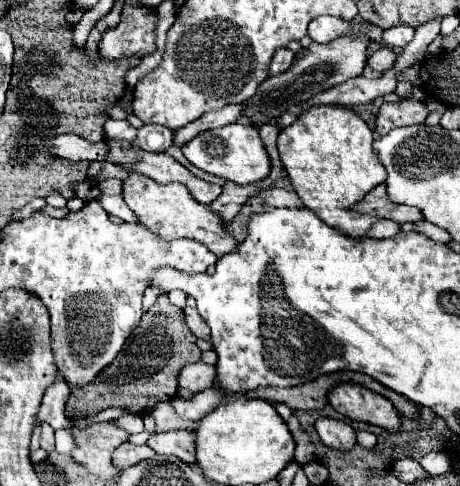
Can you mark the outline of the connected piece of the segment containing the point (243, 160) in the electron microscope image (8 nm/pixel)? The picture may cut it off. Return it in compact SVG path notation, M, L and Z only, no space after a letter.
M235 122L235 124L227 124L223 128L207 130L207 132L199 134L199 138L193 138L191 142L187 142L187 146L183 146L181 150L193 166L197 166L213 176L219 176L223 180L231 180L235 184L261 182L271 172L269 154L263 146L263 140L257 134L257 128L251 124Z

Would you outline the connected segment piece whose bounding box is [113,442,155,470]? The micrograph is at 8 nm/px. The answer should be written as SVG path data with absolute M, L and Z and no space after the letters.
M127 442L127 444L119 446L119 450L115 450L113 462L115 462L115 466L119 466L123 470L133 464L139 464L141 460L149 460L153 456L155 456L155 452L149 446L135 446L135 444Z

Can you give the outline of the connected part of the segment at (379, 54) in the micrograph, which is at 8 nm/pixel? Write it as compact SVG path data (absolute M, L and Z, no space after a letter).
M379 48L377 52L371 54L369 66L377 72L387 72L389 68L395 66L395 60L397 60L397 54L391 48Z

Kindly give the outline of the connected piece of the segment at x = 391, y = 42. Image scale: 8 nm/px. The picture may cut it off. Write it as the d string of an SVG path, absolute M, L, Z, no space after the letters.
M397 26L397 28L385 30L379 44L387 44L387 46L405 46L405 44L411 42L413 32L415 32L413 26Z

